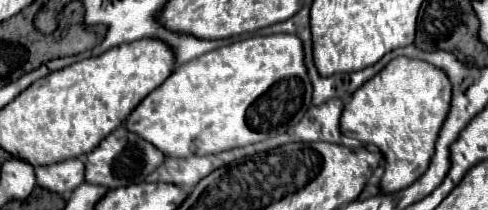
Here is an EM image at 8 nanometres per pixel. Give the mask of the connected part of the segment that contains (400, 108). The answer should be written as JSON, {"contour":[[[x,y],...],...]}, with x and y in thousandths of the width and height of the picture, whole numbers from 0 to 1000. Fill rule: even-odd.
{"contour":[[[818,267],[748,390],[707,495],[699,552],[703,648],[768,686],[789,743],[789,829],[777,876],[781,914],[801,924],[826,905],[879,800],[895,638],[920,543],[924,448],[924,390],[912,333],[871,286]]]}

